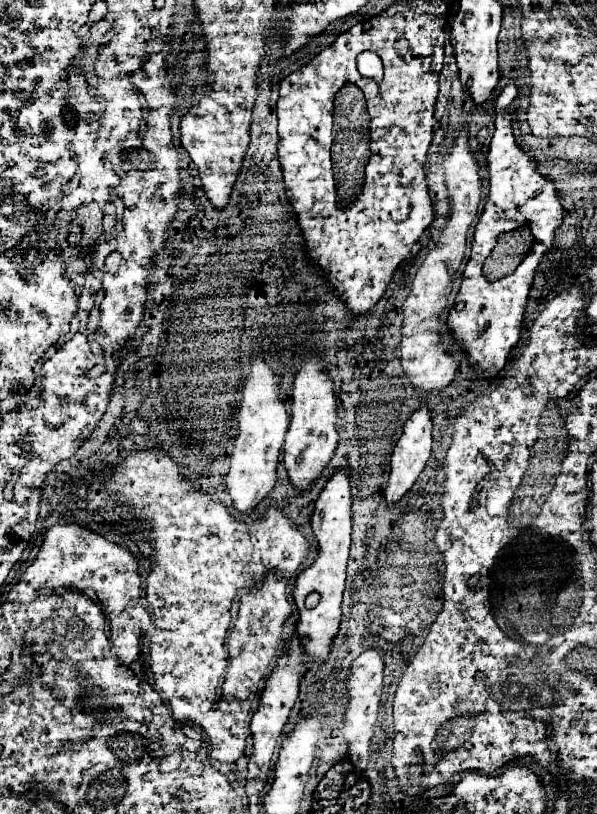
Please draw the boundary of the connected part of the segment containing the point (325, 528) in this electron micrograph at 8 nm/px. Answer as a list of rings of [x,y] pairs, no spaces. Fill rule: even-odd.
[[[335,470],[335,474],[329,478],[325,490],[315,502],[315,510],[311,516],[311,528],[313,536],[317,538],[317,558],[315,562],[305,568],[293,588],[293,598],[299,608],[299,634],[301,634],[301,644],[305,650],[305,656],[319,664],[327,662],[327,656],[331,652],[333,640],[339,630],[341,622],[341,598],[345,590],[345,572],[347,572],[347,558],[349,558],[349,544],[351,544],[351,482],[349,482],[349,472],[345,470]],[[311,592],[321,594],[321,602],[315,608],[305,608],[305,598]]]

